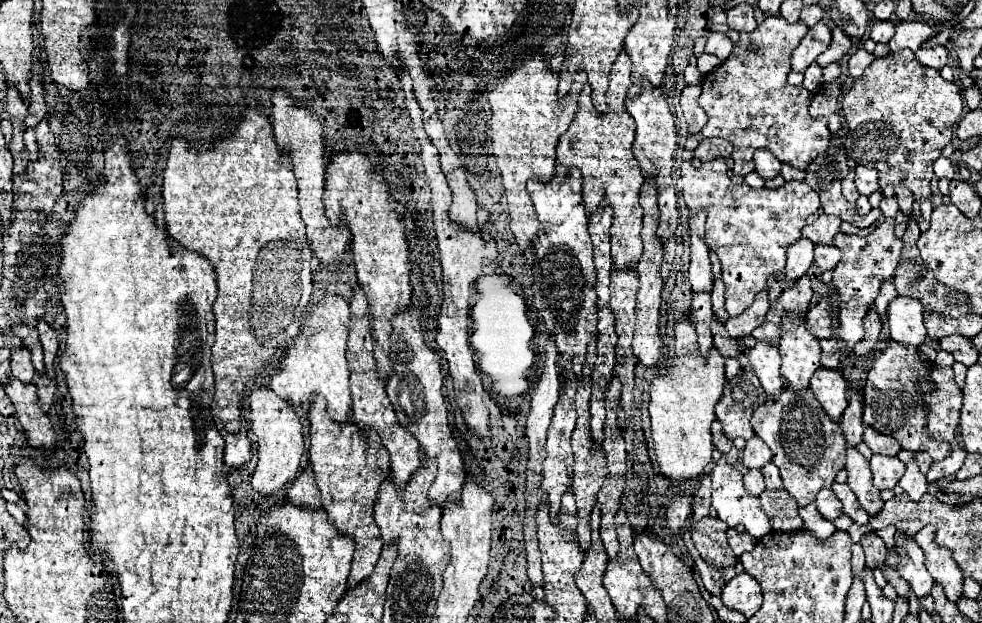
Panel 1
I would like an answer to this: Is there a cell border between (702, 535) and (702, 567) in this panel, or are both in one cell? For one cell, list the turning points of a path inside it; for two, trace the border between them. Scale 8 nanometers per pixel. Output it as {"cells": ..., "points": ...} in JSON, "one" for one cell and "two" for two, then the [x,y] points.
{"cells":"two","points":[[686,530],[690,532],[691,539],[701,559],[713,569],[719,570]]}

